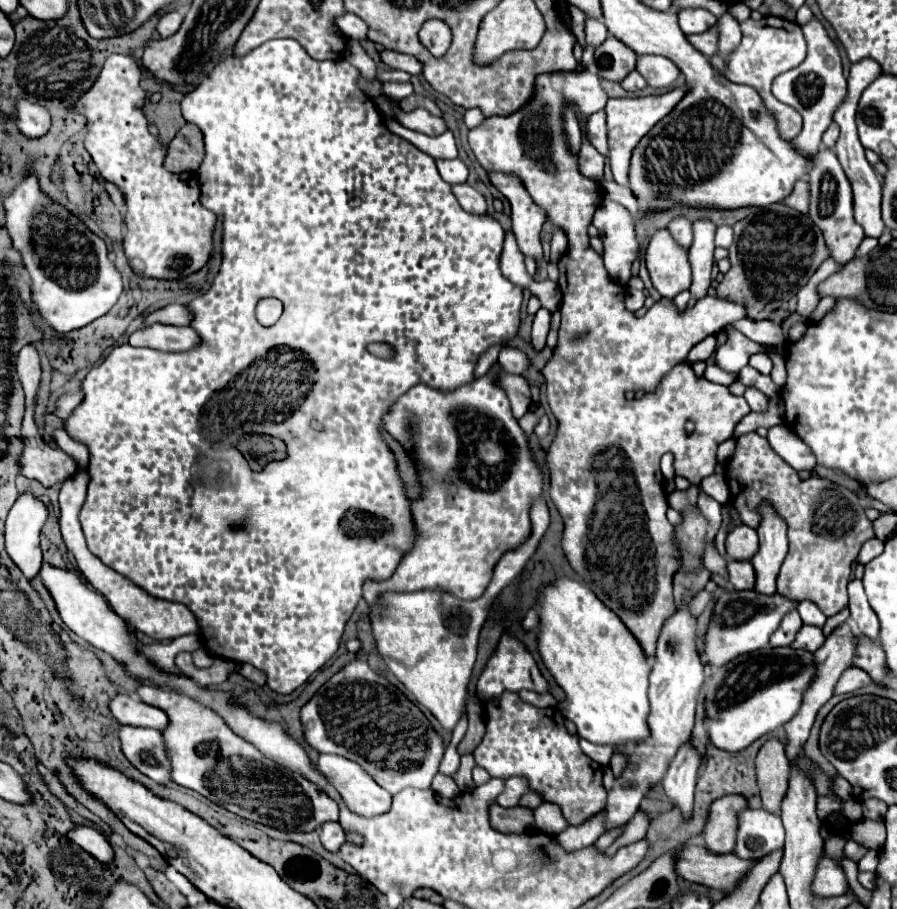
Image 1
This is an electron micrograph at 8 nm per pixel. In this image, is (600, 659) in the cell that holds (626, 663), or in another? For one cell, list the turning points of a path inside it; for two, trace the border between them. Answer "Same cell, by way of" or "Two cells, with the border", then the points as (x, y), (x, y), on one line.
Same cell, by way of (613, 658)

